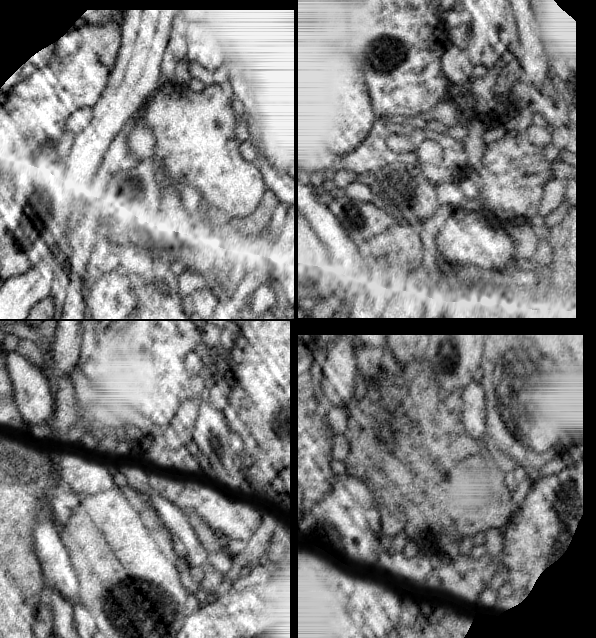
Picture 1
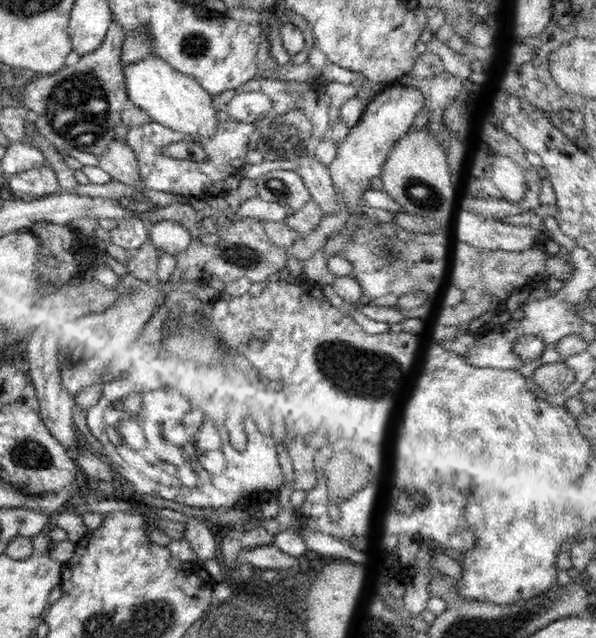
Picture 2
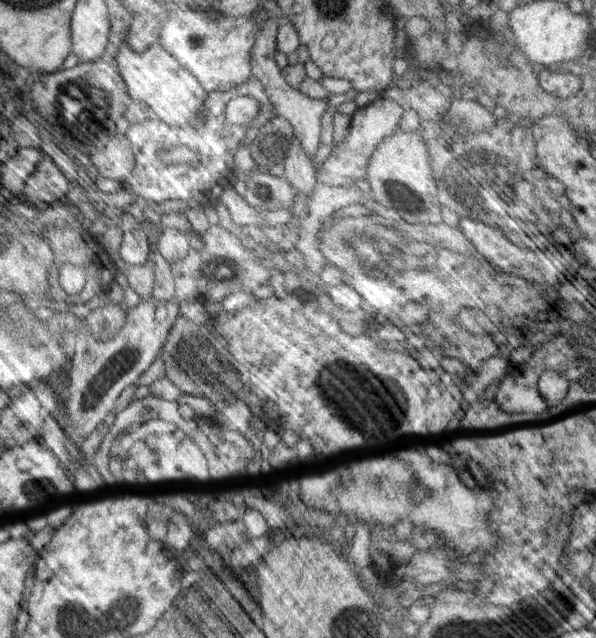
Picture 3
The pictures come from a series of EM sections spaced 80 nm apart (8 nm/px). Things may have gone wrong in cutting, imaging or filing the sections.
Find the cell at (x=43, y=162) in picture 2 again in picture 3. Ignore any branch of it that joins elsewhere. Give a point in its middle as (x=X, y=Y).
(x=13, y=173)

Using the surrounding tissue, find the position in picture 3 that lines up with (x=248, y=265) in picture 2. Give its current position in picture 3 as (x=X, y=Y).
(x=239, y=281)

